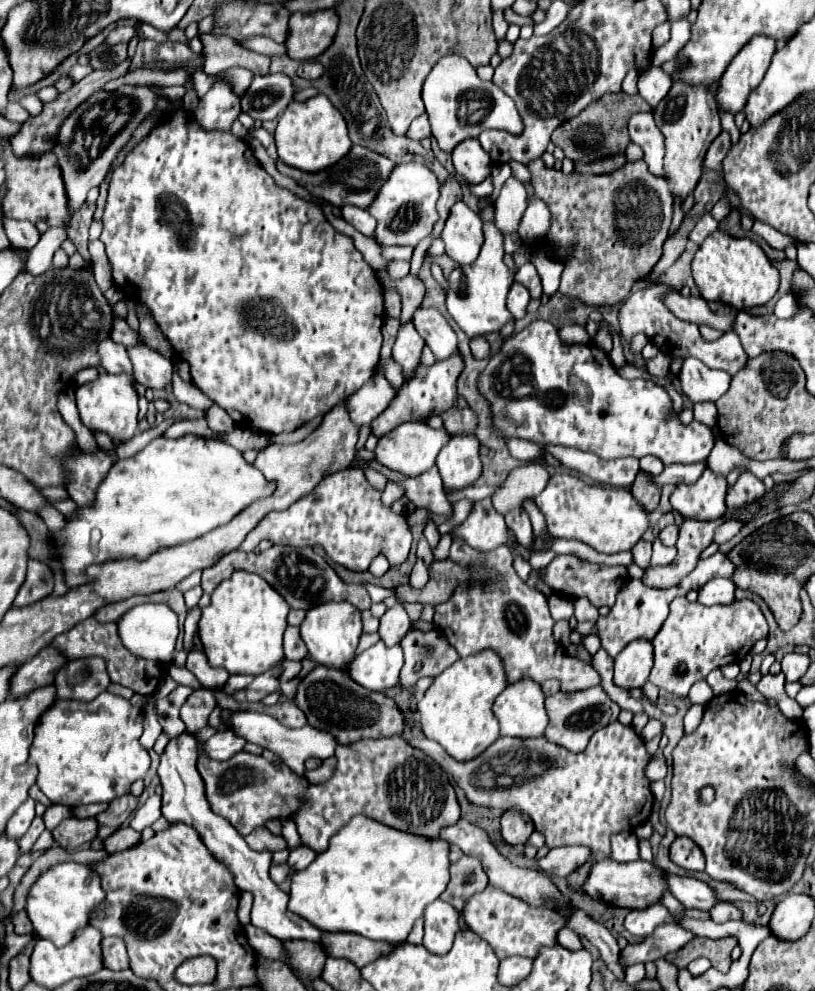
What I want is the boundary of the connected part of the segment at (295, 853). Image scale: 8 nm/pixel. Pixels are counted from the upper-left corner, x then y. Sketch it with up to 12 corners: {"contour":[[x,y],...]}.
{"contour":[[305,845],[289,851],[287,865],[305,869],[317,853]]}

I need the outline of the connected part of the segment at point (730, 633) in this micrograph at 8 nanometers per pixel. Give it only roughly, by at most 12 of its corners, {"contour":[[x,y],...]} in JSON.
{"contour":[[751,599],[671,603],[649,681],[687,697],[741,661],[767,621]]}

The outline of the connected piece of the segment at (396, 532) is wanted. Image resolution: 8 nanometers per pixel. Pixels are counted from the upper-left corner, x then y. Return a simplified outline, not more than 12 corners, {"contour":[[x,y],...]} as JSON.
{"contour":[[353,467],[289,509],[267,513],[261,539],[321,545],[337,565],[389,567],[413,541],[405,515]]}

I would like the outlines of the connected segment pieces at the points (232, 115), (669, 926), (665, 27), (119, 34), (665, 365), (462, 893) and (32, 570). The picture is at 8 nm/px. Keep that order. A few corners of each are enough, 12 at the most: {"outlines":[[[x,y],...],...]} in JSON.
{"outlines":[[[227,77],[213,83],[195,117],[205,129],[229,131],[241,99]],[[677,921],[659,925],[643,943],[621,951],[625,965],[647,963],[687,945],[695,935]],[[669,23],[657,25],[653,31],[653,49],[669,39]],[[121,25],[107,37],[107,45],[129,43],[137,35],[133,25]],[[665,353],[645,361],[645,369],[655,377],[665,377],[669,357]],[[475,857],[451,863],[449,885],[439,899],[463,909],[485,889],[487,875]],[[31,559],[13,607],[33,605],[53,591],[51,569]]]}

